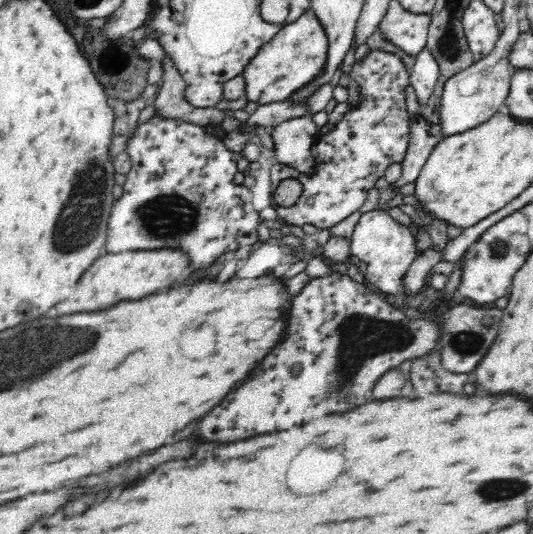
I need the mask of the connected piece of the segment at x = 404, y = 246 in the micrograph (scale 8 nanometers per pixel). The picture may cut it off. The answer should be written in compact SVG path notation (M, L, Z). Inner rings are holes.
M375 208L363 213L356 224L349 244L349 255L366 263L365 276L372 285L384 293L392 295L407 294L404 277L408 275L410 265L421 253L410 228L406 228L390 216L388 210Z

